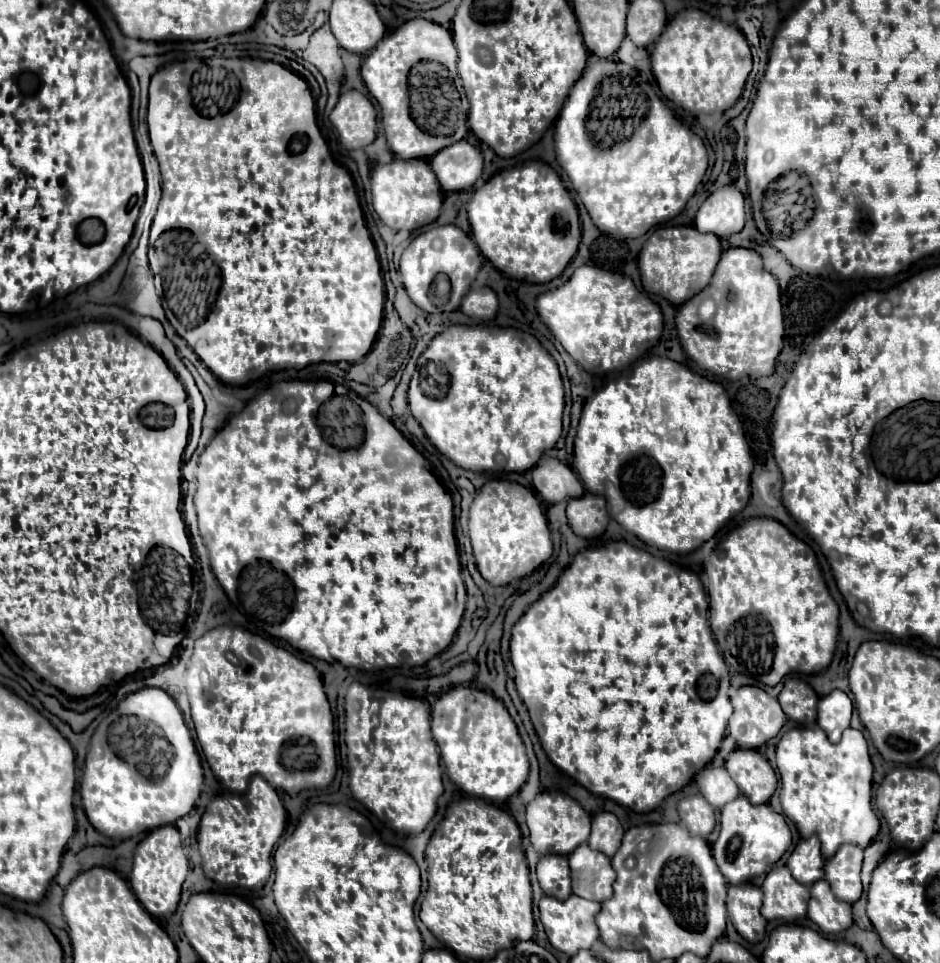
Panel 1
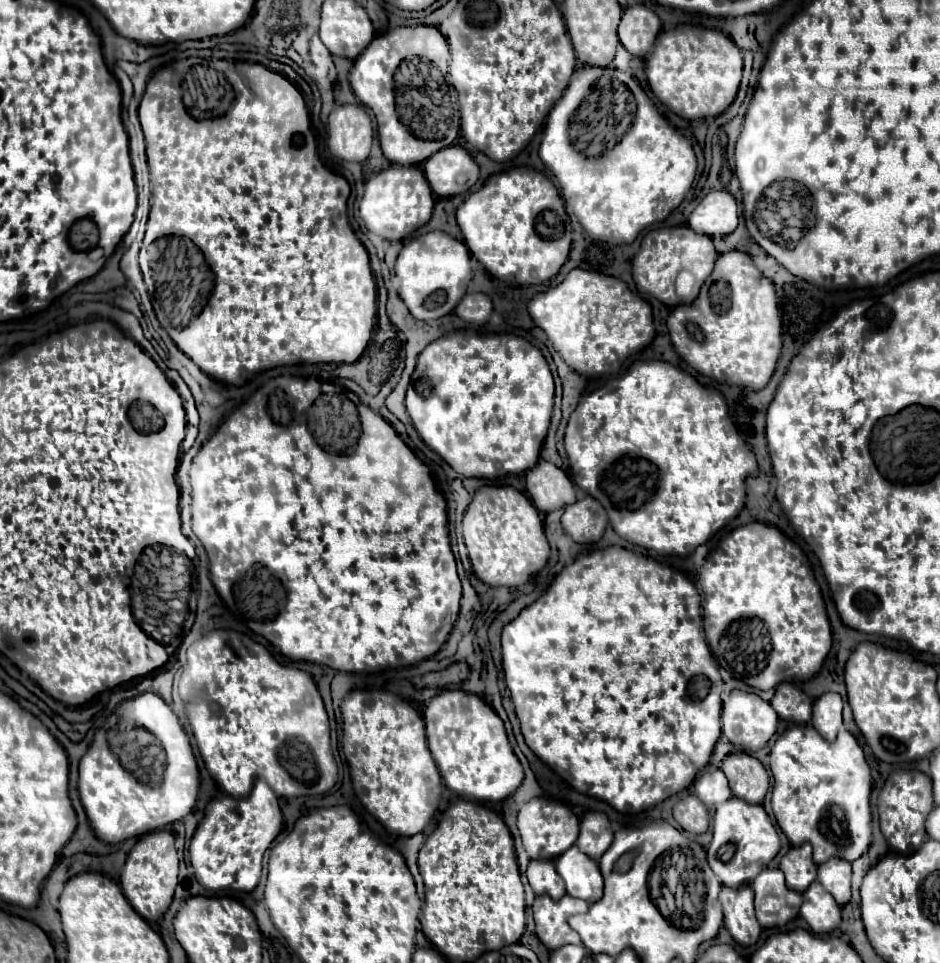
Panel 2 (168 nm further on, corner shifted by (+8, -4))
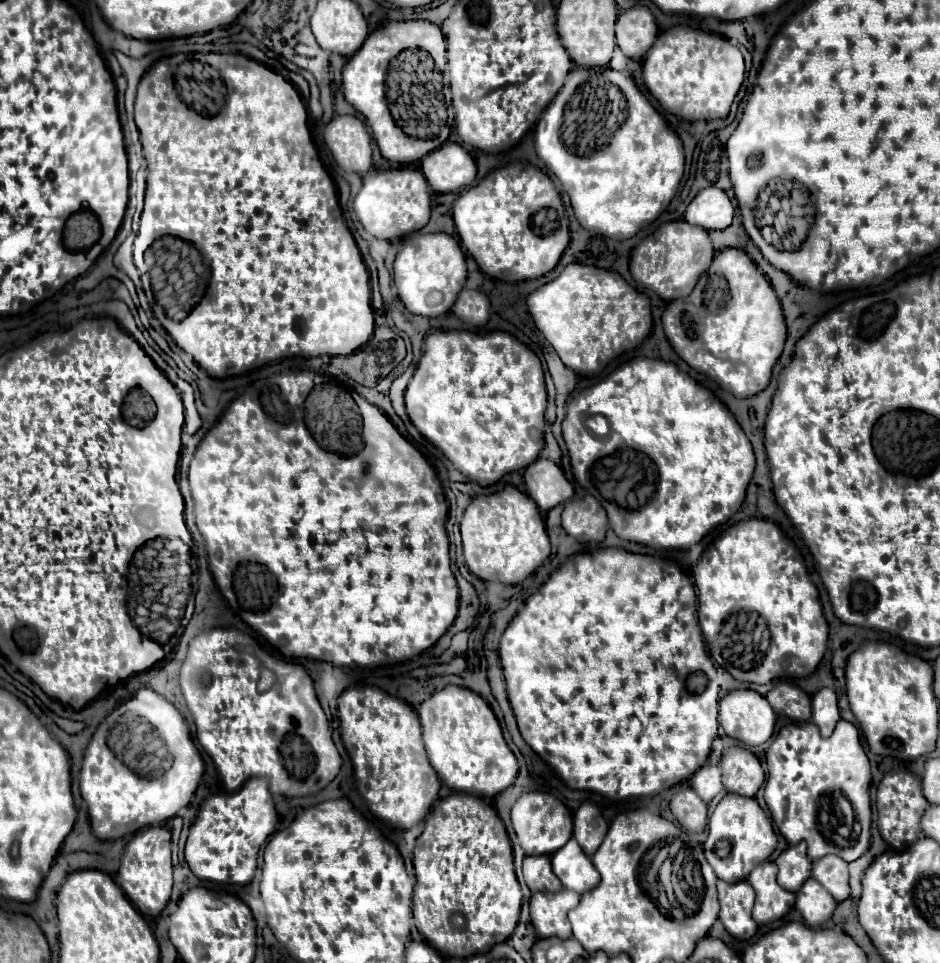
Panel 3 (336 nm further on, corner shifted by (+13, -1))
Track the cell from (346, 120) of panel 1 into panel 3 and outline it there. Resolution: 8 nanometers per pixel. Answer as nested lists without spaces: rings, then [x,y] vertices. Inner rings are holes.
[[[336,115],[324,131],[324,141],[332,157],[344,171],[366,173],[372,165],[370,133],[354,115]]]

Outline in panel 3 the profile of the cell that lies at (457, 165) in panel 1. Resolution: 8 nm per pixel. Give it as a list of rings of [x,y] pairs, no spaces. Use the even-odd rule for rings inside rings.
[[[444,143],[422,159],[422,173],[436,193],[456,193],[476,179],[476,163],[458,143]]]

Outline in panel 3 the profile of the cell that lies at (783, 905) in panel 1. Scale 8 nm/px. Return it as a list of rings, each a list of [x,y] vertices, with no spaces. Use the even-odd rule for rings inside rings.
[[[766,861],[760,863],[748,877],[750,885],[756,891],[756,903],[752,909],[752,917],[758,925],[782,919],[792,907],[794,907],[794,893],[784,891],[778,883],[776,883],[776,865]]]

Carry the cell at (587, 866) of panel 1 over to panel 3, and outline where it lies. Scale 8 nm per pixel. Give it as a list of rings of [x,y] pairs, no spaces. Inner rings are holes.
[[[574,837],[552,855],[552,869],[566,889],[580,895],[600,883],[600,873],[592,865],[590,857],[584,855]]]

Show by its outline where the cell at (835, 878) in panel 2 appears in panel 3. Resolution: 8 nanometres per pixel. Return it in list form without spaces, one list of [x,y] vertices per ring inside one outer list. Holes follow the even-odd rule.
[[[826,855],[812,863],[812,877],[836,899],[844,901],[850,895],[848,863],[838,855]]]

